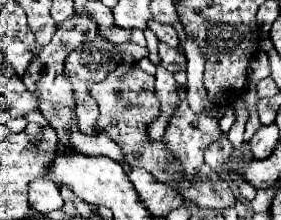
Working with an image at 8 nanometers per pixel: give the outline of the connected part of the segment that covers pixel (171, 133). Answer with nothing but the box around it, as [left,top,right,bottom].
[163,89,223,177]

